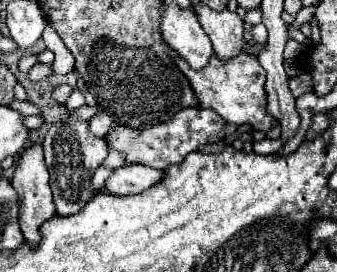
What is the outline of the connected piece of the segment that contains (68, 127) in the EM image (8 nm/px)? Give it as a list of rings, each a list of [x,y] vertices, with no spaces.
[[[66,111],[60,121],[52,123],[44,137],[44,157],[50,171],[50,187],[54,193],[54,205],[58,215],[72,215],[82,209],[94,197],[90,191],[90,179],[96,167],[100,167],[102,157],[108,155],[108,145],[104,137],[96,137],[90,133],[88,121],[80,121],[74,113]]]

